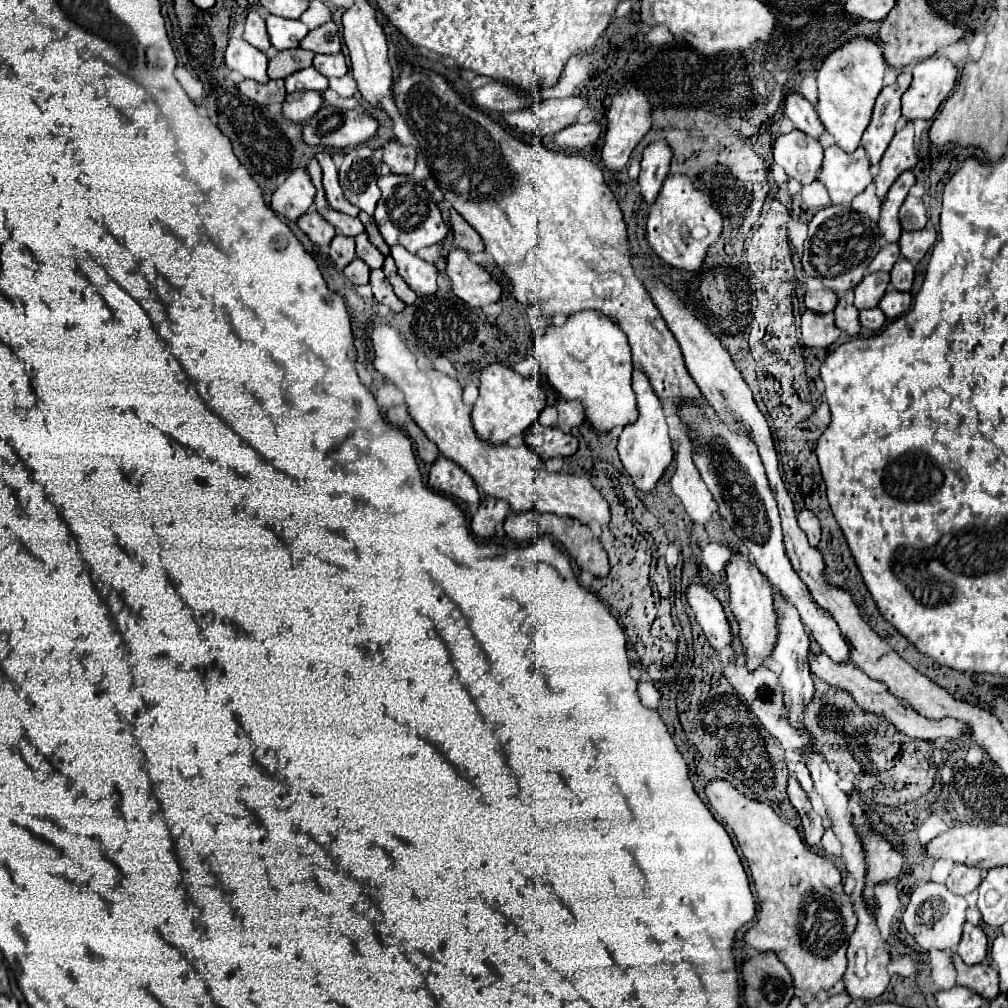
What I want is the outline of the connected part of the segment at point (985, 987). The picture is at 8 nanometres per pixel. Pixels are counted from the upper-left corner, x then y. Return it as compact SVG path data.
M954 955L954 965L958 971L958 979L956 979L958 985L964 985L990 1001L1000 995L998 975L990 963L980 963L978 967L966 967L966 963L962 963L958 955Z

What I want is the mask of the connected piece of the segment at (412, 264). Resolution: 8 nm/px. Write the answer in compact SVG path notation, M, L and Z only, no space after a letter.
M402 245L390 247L390 255L396 261L398 275L418 293L418 295L432 295L436 285L436 267L418 255L406 251Z

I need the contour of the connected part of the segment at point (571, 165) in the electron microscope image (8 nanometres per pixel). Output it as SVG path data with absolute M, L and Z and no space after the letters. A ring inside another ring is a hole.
M400 61L400 71L394 79L392 91L396 107L412 127L422 147L430 173L436 175L436 181L444 195L448 195L452 207L480 233L484 247L494 257L496 265L500 265L500 269L510 277L514 297L520 303L540 305L544 315L564 313L570 317L582 309L604 313L626 333L634 365L642 365L642 371L646 371L662 401L670 399L676 407L684 397L702 397L698 385L686 371L674 335L670 335L660 311L630 265L622 211L596 163L576 153L552 151L542 143L530 145L512 137L498 121L474 105L468 105L444 75L430 69L416 69L408 61Z

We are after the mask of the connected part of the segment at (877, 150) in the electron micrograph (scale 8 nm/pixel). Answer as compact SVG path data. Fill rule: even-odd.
M902 71L896 83L884 87L876 99L872 123L862 135L862 147L866 149L872 165L880 163L884 151L888 149L896 133L896 127L900 121L900 97L910 87L910 79L912 79L912 73Z

